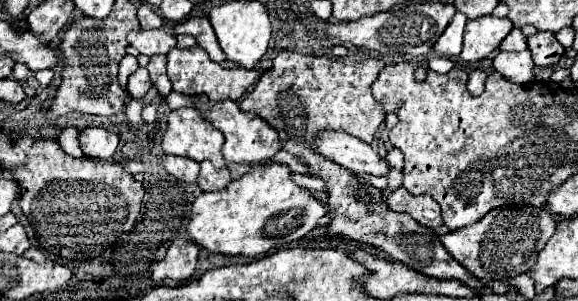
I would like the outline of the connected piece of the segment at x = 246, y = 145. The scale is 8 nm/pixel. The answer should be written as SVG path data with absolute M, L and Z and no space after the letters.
M194 97L194 103L198 105L198 111L204 117L208 117L208 121L212 121L212 125L218 127L224 133L226 143L222 147L222 155L224 155L226 163L252 165L252 163L260 163L264 159L274 157L282 149L282 141L278 137L278 131L272 129L256 113L244 113L244 111L240 111L240 107L234 101L216 103L216 105L212 105L212 109L210 109L210 103L208 103L206 97Z

